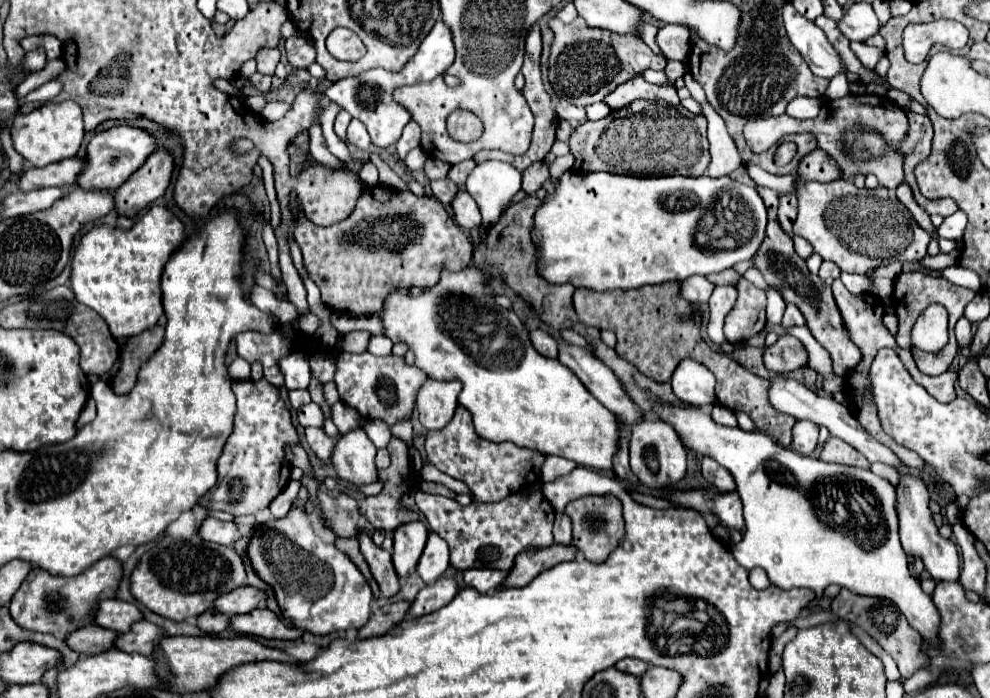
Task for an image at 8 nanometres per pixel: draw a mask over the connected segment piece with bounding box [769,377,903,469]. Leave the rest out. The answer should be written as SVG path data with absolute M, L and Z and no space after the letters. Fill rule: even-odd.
M775 377L775 379L771 381L771 387L769 387L769 403L771 403L777 411L781 411L781 413L785 413L785 415L791 415L791 417L795 417L795 419L809 419L809 421L813 421L813 423L817 423L817 425L825 425L831 435L835 435L835 437L839 437L839 439L843 439L843 441L847 441L847 443L853 445L857 451L861 451L861 453L869 459L869 463L881 461L881 463L891 465L891 467L895 467L895 469L901 469L901 467L903 467L903 463L899 461L899 457L897 457L889 447L885 447L885 445L881 445L879 441L875 441L875 439L861 427L861 423L849 413L849 409L843 407L843 405L837 405L837 401L835 401L833 397L829 397L829 395L823 395L823 397L821 397L821 395L817 395L815 391L811 391L809 387L805 387L803 383L795 381L795 379ZM785 387L797 389L799 395L795 395L795 393L789 395L789 391L785 391Z

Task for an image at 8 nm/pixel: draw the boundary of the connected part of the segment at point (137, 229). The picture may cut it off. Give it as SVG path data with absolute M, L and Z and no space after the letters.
M151 207L131 229L95 225L89 229L71 259L71 291L79 303L95 309L115 339L133 337L157 325L163 315L161 271L169 255L187 239L183 223L165 207Z

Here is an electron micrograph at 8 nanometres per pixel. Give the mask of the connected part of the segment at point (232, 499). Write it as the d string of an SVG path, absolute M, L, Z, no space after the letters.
M261 379L259 383L255 381L235 381L233 383L233 393L237 397L237 415L235 415L235 429L229 435L223 455L217 463L219 469L219 479L213 491L205 493L205 497L201 497L201 505L207 509L217 509L217 511L227 511L231 515L255 515L257 511L269 507L269 503L285 489L285 485L289 483L289 463L285 459L285 445L287 443L297 443L297 431L291 423L291 413L285 407L285 403L279 397L279 391L275 385L269 385L265 379Z

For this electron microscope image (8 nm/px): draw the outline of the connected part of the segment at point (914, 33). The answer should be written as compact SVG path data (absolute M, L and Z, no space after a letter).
M933 21L921 25L909 25L903 33L905 57L911 63L923 63L933 45L943 45L949 51L963 49L967 43L967 29L957 21Z

